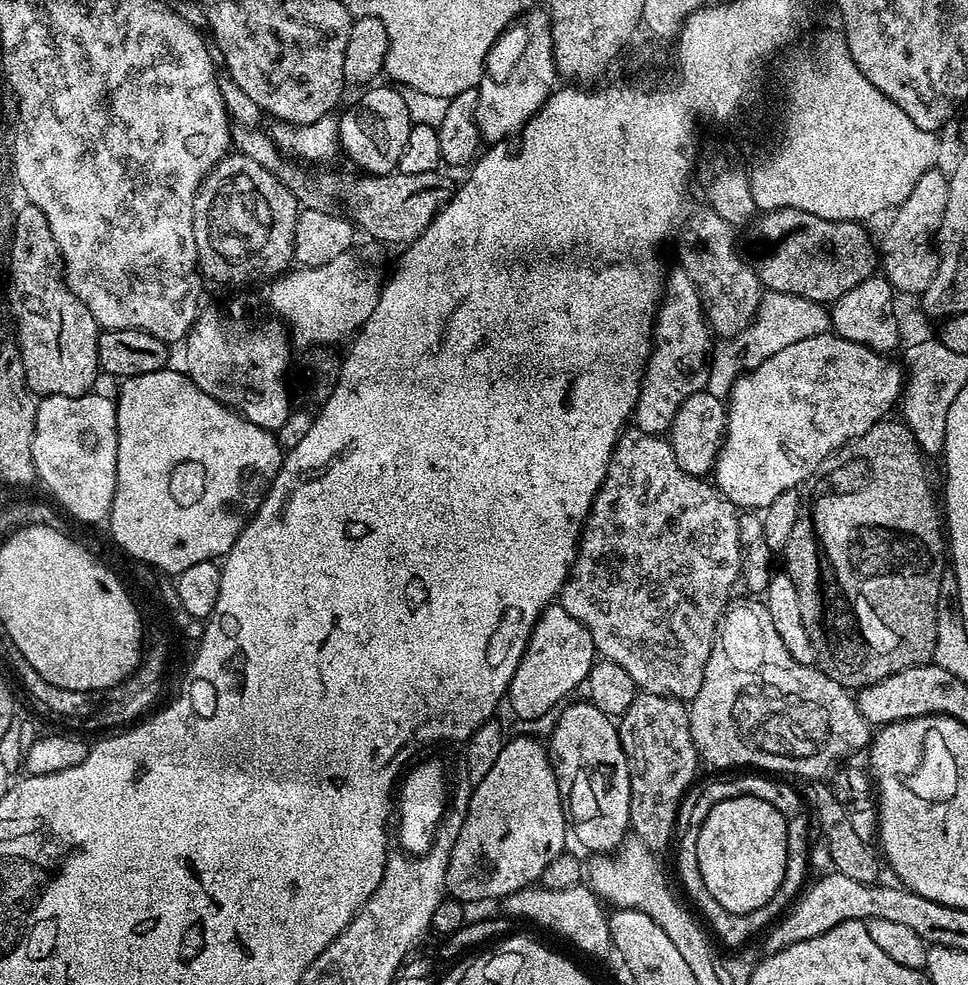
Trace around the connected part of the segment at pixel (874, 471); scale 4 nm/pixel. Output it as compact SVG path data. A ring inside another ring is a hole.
M885 418L878 421L874 426L870 426L870 430L866 430L866 434L861 436L855 436L850 443L842 445L838 451L832 453L831 456L826 457L824 461L821 462L816 467L816 471L808 477L806 481L806 487L802 492L802 503L800 509L798 510L798 522L796 523L796 534L795 539L808 540L812 535L816 535L820 539L820 548L812 549L808 548L805 552L792 552L793 550L788 550L783 553L782 559L788 564L796 564L793 568L790 568L790 575L793 580L796 581L796 589L798 590L798 606L802 610L802 623L806 626L806 630L810 634L810 642L814 642L814 650L816 651L816 664L822 669L822 671L829 676L834 678L839 684L844 685L845 688L849 690L859 690L865 688L867 684L873 684L878 682L882 678L890 678L890 674L898 674L902 670L910 670L914 666L919 664L929 663L933 659L935 654L935 640L936 640L936 619L938 618L938 598L939 598L939 586L942 581L942 574L946 571L946 532L942 527L942 508L938 503L938 496L932 493L932 484L928 481L928 472L924 469L924 461L926 461L926 456L924 452L921 451L919 443L915 440L914 434L911 432L907 423L901 422L900 420L891 420L891 418ZM836 584L840 587L840 592L844 596L840 596L836 600ZM836 604L840 608L844 608L848 604L848 608L852 611L852 616L856 619L856 624L860 627L860 632L835 632L836 628Z

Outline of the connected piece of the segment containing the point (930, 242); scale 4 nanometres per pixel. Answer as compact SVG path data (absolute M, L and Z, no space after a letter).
M933 170L922 174L914 186L914 190L895 209L892 221L888 224L888 229L884 232L884 241L878 244L878 264L885 277L897 293L908 293L911 296L919 297L934 282L934 274L938 270L938 248L934 241L937 239L940 223L946 210L948 201L948 181L949 177L940 173L940 170Z

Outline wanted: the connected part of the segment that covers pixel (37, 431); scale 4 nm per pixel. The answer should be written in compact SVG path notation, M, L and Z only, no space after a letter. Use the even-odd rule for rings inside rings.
M93 394L43 397L36 406L32 457L39 483L44 483L52 491L53 498L57 500L55 503L64 512L66 510L74 519L85 520L88 524L96 524L99 520L100 523L107 521L108 512L112 509L114 502L116 471L118 470L115 403Z

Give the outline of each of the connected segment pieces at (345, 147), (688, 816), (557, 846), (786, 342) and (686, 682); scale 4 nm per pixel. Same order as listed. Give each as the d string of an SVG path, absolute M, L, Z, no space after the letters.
M369 87L369 92L353 108L339 113L340 152L348 155L360 167L357 169L361 173L369 176L386 176L399 169L402 149L406 146L406 137L410 134L413 122L399 87L376 87Z
M728 778L708 780L705 784L699 784L700 783L697 783L695 786L688 788L677 810L674 833L676 872L680 875L680 884L684 887L685 894L696 903L696 906L694 905L695 911L699 913L704 920L705 918L708 919L706 924L710 929L711 935L715 937L716 940L717 938L720 939L721 942L728 947L728 950L740 950L751 941L748 939L750 939L755 932L761 931L760 933L763 933L765 929L797 899L801 888L797 886L796 880L806 880L806 877L800 872L784 872L784 881L780 883L780 889L776 891L772 901L766 906L762 906L758 910L754 910L745 916L728 912L726 906L714 902L714 898L710 894L710 890L706 890L706 882L702 882L702 874L698 870L698 834L702 830L702 822L706 822L706 814L710 814L710 810L714 810L714 806L718 802L728 800Z
M528 736L509 739L490 772L473 787L468 813L452 847L452 858L446 870L444 886L447 895L461 902L498 900L535 885L546 866L565 851L564 832L566 836L566 809L560 799L560 787L549 749Z
M765 291L760 297L760 304L753 315L751 323L735 336L725 339L713 351L708 365L708 386L706 391L714 394L714 398L724 400L732 390L736 377L756 368L766 358L778 354L778 350L786 350L786 346L794 346L794 342L802 342L802 338L817 336L829 331L830 312L823 304L807 300L805 296L795 296L786 292Z
M625 430L616 439L615 453L608 463L606 478L596 492L592 511L581 531L576 560L572 564L572 571L568 573L568 581L559 594L558 603L566 610L566 614L570 614L570 618L582 622L582 626L590 630L590 638L597 653L605 660L618 662L618 666L622 666L622 670L626 670L626 674L634 678L639 691L673 696L675 700L691 702L698 694L698 690L702 690L702 678L706 674L706 662L714 646L716 626L724 615L724 609L730 603L730 597L733 595L732 587L738 584L742 576L738 542L739 525L740 516L736 505L731 504L707 479L686 474L686 470L678 466L678 458L674 458L674 450L663 435L651 436L639 430Z

